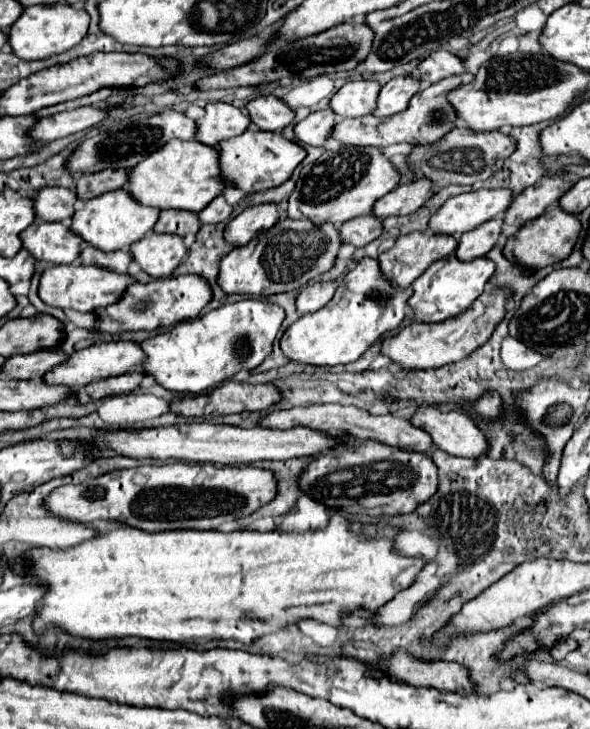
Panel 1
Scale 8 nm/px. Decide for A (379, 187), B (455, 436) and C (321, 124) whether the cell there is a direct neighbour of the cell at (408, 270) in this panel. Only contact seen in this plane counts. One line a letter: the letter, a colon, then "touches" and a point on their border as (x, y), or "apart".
A: apart
B: apart
C: apart

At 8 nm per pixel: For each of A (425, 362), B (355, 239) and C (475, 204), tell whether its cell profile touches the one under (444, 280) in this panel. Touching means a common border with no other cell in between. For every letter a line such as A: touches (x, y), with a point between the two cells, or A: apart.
A: touches (452, 317)
B: apart
C: apart

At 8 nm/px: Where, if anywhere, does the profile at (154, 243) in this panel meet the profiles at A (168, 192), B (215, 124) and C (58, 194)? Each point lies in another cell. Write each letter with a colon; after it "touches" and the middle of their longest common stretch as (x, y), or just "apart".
A: apart
B: apart
C: apart

